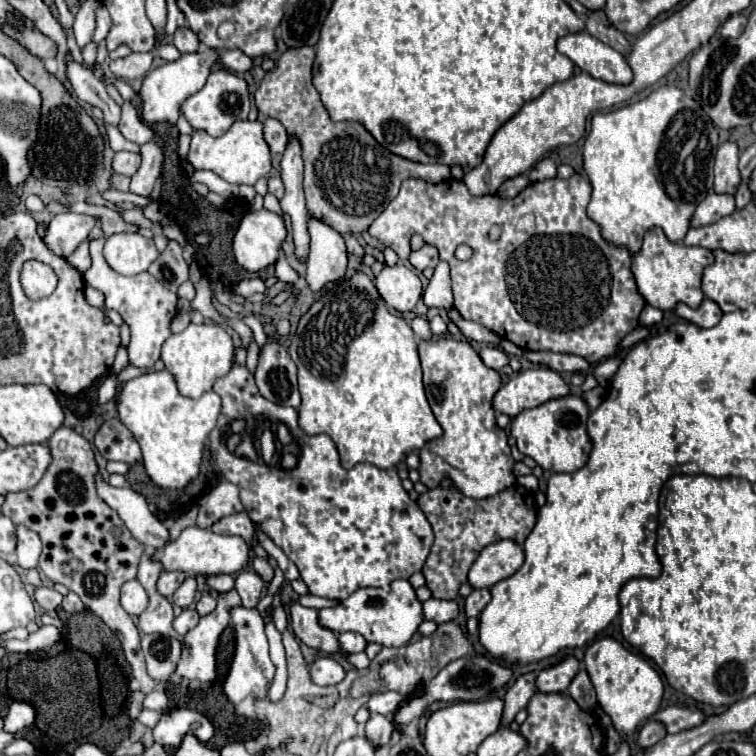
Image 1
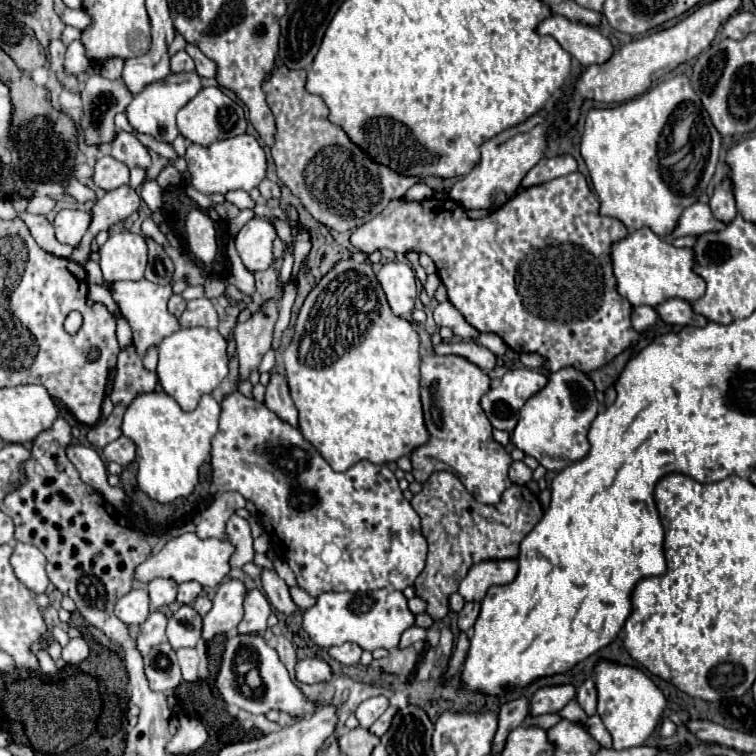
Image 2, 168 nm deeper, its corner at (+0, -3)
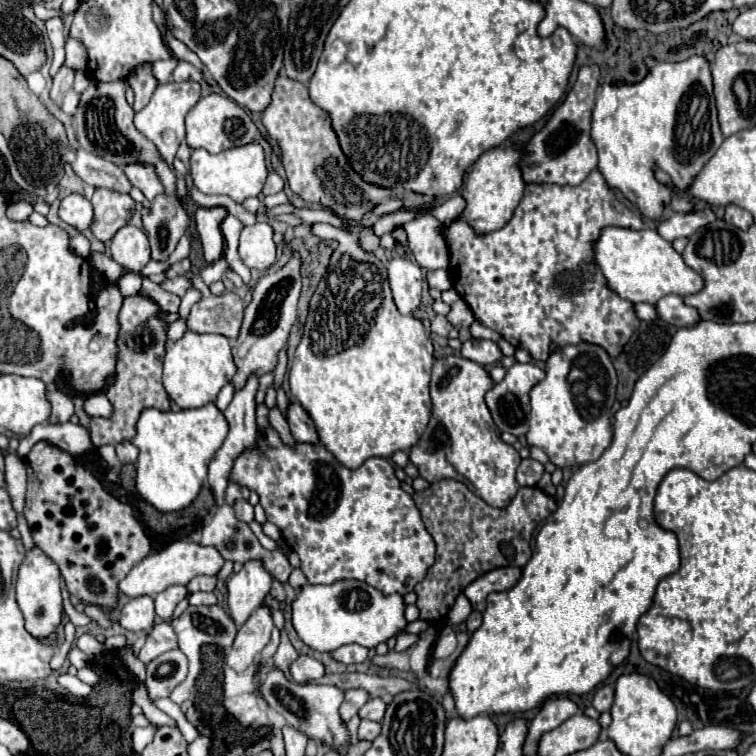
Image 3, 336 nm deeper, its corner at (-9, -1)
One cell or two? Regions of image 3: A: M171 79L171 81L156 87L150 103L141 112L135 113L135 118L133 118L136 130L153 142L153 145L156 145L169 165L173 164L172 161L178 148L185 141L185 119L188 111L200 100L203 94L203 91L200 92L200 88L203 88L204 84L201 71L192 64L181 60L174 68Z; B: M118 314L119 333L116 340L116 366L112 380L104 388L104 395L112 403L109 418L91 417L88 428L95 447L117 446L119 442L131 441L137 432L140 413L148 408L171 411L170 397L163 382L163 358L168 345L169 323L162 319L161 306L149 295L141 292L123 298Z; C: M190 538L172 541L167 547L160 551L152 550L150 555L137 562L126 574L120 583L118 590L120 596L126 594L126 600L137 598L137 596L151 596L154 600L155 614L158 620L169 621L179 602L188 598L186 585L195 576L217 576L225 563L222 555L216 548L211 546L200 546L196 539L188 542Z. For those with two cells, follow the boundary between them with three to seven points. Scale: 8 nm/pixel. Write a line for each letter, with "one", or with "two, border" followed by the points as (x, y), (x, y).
A: two, border (172, 80), (176, 82), (189, 80), (202, 84)
B: one
C: two, border (185, 586), (172, 584), (152, 596)

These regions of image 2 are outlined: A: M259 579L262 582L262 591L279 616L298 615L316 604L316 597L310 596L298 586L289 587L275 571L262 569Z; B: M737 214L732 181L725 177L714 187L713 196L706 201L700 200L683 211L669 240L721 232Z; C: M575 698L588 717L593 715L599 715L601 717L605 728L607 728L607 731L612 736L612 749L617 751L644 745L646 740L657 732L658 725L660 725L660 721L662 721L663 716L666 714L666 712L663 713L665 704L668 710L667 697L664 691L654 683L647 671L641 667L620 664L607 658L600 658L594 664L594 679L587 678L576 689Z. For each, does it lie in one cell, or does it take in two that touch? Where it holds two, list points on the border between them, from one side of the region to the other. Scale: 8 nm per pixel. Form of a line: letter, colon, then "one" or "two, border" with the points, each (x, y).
A: two, border (290, 587), (290, 597), (301, 611)
B: two, border (706, 201), (713, 215), (728, 224)
C: two, border (594, 679), (593, 683), (597, 694), (596, 714)

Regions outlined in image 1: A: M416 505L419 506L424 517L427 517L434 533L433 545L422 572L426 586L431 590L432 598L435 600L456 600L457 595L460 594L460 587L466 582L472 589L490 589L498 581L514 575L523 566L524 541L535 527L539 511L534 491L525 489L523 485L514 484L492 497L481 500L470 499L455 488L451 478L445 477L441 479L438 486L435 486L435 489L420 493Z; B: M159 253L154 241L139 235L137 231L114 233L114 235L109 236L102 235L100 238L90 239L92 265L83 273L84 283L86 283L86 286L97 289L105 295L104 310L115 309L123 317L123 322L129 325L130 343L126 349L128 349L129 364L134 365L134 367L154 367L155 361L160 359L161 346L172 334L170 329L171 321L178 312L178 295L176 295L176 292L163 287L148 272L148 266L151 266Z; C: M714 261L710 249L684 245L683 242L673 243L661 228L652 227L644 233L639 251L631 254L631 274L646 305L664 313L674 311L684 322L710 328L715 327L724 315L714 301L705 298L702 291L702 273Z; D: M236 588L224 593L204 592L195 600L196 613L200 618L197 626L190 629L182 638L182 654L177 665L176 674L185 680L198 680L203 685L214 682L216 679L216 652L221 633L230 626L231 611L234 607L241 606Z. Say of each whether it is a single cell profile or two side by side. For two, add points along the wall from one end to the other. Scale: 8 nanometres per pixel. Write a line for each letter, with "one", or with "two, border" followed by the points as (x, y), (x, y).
A: two, border (522, 547), (511, 539), (497, 540), (488, 544), (469, 567), (467, 581)
B: two, border (106, 236), (103, 241), (102, 254), (112, 268), (126, 275), (143, 271), (147, 272)
C: two, border (705, 298), (695, 308), (684, 302), (679, 302), (670, 310)
D: two, border (215, 595), (216, 605), (214, 609), (200, 616)

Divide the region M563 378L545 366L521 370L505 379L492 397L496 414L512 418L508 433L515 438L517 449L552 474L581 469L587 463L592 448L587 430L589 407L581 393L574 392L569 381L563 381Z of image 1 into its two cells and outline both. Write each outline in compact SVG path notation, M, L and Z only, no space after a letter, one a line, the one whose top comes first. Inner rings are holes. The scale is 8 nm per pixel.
M545 366L515 372L505 379L492 397L496 414L515 418L524 409L533 409L569 393L570 384L563 375Z
M574 390L544 402L533 409L524 409L512 418L509 435L515 438L517 449L524 456L532 457L544 470L553 473L573 472L587 463L592 441L587 430L590 410L581 393Z

